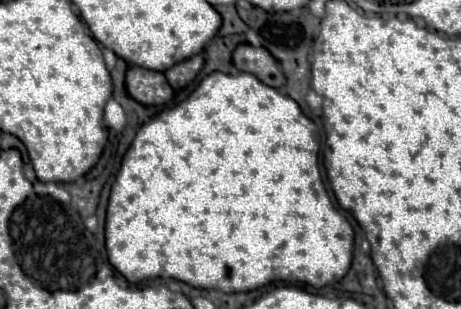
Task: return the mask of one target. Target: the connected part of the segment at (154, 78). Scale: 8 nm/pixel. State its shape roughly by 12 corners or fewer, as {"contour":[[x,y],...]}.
{"contour":[[130,66],[128,94],[146,106],[166,104],[172,88],[162,72]]}

